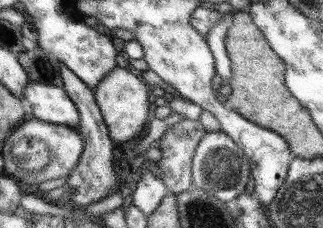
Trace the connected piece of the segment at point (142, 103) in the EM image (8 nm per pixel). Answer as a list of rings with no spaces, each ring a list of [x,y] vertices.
[[[117,66],[102,80],[102,83],[99,83],[94,91],[94,97],[109,127],[111,139],[115,140],[115,143],[133,141],[133,137],[141,133],[149,117],[149,101],[147,101],[149,91],[147,91],[147,85],[137,75],[133,75],[129,69]]]

